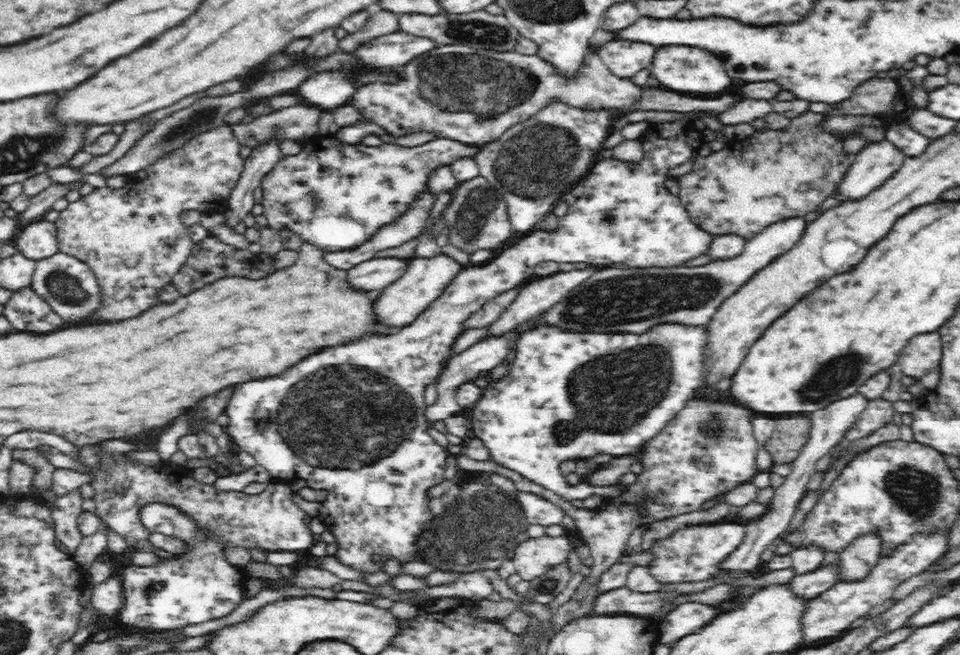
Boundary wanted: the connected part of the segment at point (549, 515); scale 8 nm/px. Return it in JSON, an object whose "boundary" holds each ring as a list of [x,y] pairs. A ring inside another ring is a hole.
{"boundary":[[[514,492],[514,500],[522,508],[520,512],[528,525],[538,524],[546,528],[551,525],[562,525],[564,510],[558,504],[548,502],[546,497],[528,492]]]}

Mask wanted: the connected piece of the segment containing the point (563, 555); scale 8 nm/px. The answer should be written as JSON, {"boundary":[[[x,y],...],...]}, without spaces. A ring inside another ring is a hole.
{"boundary":[[[544,536],[528,540],[518,548],[513,563],[516,572],[524,581],[532,581],[567,564],[570,554],[575,551],[572,538],[564,536]]]}

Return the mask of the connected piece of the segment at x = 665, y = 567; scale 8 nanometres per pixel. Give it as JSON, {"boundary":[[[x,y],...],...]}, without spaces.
{"boundary":[[[693,523],[674,528],[668,536],[656,538],[646,554],[650,556],[646,570],[652,577],[652,581],[658,585],[666,584],[700,584],[708,582],[720,574],[724,574],[722,564],[728,560],[728,556],[736,551],[736,548],[744,540],[744,526],[742,524],[718,524],[718,526],[704,526]]]}

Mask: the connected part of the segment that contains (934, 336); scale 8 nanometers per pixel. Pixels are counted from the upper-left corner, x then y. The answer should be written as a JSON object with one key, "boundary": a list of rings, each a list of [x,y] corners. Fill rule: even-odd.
{"boundary":[[[938,332],[916,336],[902,350],[902,356],[898,358],[896,366],[904,375],[911,376],[915,380],[926,376],[941,363],[942,344],[940,340]]]}

